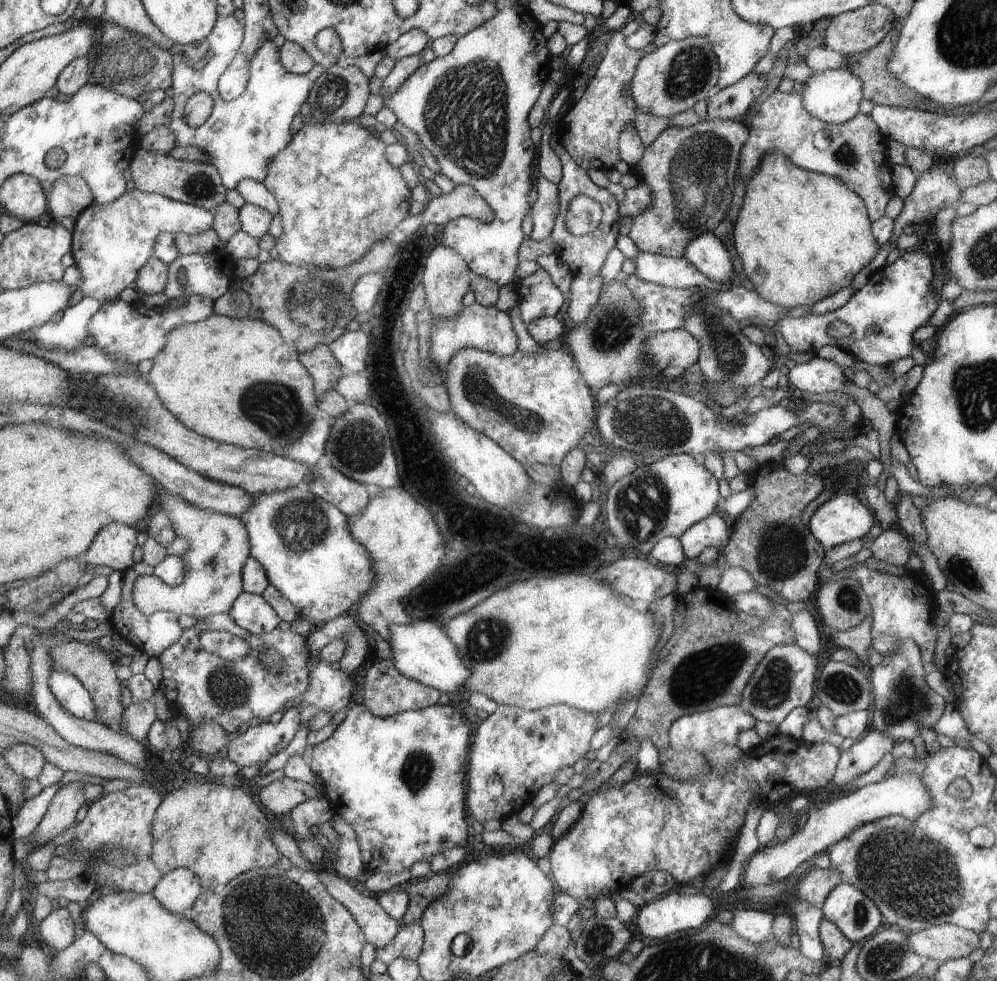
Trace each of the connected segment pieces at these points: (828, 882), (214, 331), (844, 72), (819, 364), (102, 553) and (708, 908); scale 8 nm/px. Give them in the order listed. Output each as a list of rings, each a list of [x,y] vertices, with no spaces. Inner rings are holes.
[[[834,865],[826,869],[815,867],[798,881],[798,894],[802,900],[821,907],[834,888],[848,882],[849,880]]]
[[[213,312],[203,321],[180,324],[172,329],[165,347],[152,359],[147,378],[162,404],[194,432],[221,443],[278,453],[279,448],[307,431],[314,416],[312,408],[317,406],[314,381],[299,355],[298,349],[272,325],[249,317],[235,319]]]
[[[846,68],[813,71],[803,88],[803,105],[816,118],[828,124],[842,124],[860,113],[863,81]]]
[[[818,356],[795,365],[784,378],[784,382],[789,388],[798,388],[798,390],[812,392],[812,394],[814,392],[824,394],[824,392],[834,392],[834,390],[842,391],[848,380],[834,361],[828,362],[827,359]]]
[[[107,524],[81,558],[88,565],[110,566],[123,573],[130,570],[130,566],[134,564],[132,554],[136,548],[136,536],[138,532],[133,526]]]
[[[676,889],[653,901],[641,902],[636,913],[636,928],[640,934],[655,941],[660,940],[660,938],[666,939],[668,934],[676,936],[682,930],[698,930],[704,922],[714,918],[714,914],[716,914],[716,906],[708,898],[708,893],[704,896],[702,894],[688,896],[688,894],[680,894],[680,890]]]

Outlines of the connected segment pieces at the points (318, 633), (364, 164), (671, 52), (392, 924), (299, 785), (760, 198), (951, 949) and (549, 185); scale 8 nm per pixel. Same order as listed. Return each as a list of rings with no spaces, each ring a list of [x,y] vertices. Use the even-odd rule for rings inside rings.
[[[347,613],[320,625],[307,639],[308,644],[312,644],[312,651],[318,652],[333,640],[344,640],[347,645],[339,662],[344,672],[350,676],[357,668],[362,669],[370,648],[366,634],[360,627],[359,618]]]
[[[313,121],[306,123],[303,128],[292,137],[292,142],[283,151],[269,161],[269,174],[262,183],[276,197],[279,204],[279,215],[282,219],[283,233],[276,239],[276,252],[283,261],[291,265],[320,265],[326,268],[339,269],[359,261],[371,250],[376,243],[384,242],[388,234],[408,216],[410,206],[410,187],[399,167],[393,165],[384,154],[386,143],[382,139],[374,138],[370,130],[358,126],[354,121],[339,121],[318,123]]]
[[[686,37],[646,53],[638,62],[634,78],[629,84],[638,110],[657,117],[673,117],[692,109],[696,102],[708,96],[710,88],[716,84],[716,57],[711,41],[706,37]]]
[[[317,872],[324,880],[331,895],[339,900],[355,916],[360,928],[363,928],[364,936],[375,948],[384,948],[395,940],[399,934],[400,924],[396,922],[379,903],[376,898],[364,896],[349,880],[339,877],[337,874]]]
[[[282,777],[260,791],[260,800],[273,816],[290,812],[295,806],[318,796],[313,784]]]
[[[771,153],[763,156],[760,168],[748,179],[743,197],[743,205],[740,209],[738,219],[734,224],[732,236],[734,236],[735,248],[733,253],[742,258],[742,268],[744,268],[744,272],[746,272],[748,280],[754,285],[754,291],[763,299],[784,307],[787,310],[795,306],[812,306],[821,300],[827,299],[829,296],[835,295],[838,291],[848,289],[850,282],[854,280],[854,276],[874,260],[874,256],[878,254],[878,246],[876,246],[876,236],[874,236],[872,232],[871,221],[866,201],[851,188],[848,188],[843,181],[838,180],[836,177],[797,167],[793,165],[783,153]]]
[[[946,923],[917,933],[909,933],[909,947],[926,960],[931,958],[943,963],[947,960],[967,958],[971,952],[980,948],[979,934],[979,932]]]
[[[537,163],[534,166],[534,170],[537,174],[534,187],[538,191],[538,198],[535,206],[531,208],[534,227],[532,227],[529,237],[535,241],[542,241],[546,237],[550,237],[552,232],[556,215],[559,211],[559,192],[557,185],[541,175]]]

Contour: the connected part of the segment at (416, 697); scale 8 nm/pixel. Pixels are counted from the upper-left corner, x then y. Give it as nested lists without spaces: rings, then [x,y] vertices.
[[[381,659],[374,662],[365,673],[362,680],[367,684],[367,687],[362,704],[377,717],[389,717],[404,711],[415,711],[436,705],[438,698],[442,696],[438,689],[433,689],[431,686],[400,674],[392,659]]]

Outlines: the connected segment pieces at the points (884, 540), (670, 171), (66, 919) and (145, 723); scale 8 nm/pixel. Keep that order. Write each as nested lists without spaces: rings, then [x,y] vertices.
[[[893,529],[883,531],[874,540],[866,539],[864,548],[869,548],[876,559],[896,566],[904,566],[912,554],[908,538],[902,536],[898,530]]]
[[[710,119],[701,120],[691,127],[670,125],[658,138],[645,147],[639,162],[641,178],[644,184],[653,188],[653,204],[641,215],[634,217],[634,225],[628,236],[635,242],[640,251],[667,257],[684,257],[688,241],[706,230],[714,230],[726,211],[730,208],[734,192],[734,174],[738,166],[738,152],[748,138],[748,128],[734,120]]]
[[[57,904],[51,914],[40,921],[40,934],[55,951],[62,951],[75,941],[75,922],[64,904]]]
[[[149,700],[132,702],[124,710],[119,727],[131,735],[134,740],[141,742],[147,737],[152,723],[157,719],[156,707]]]

